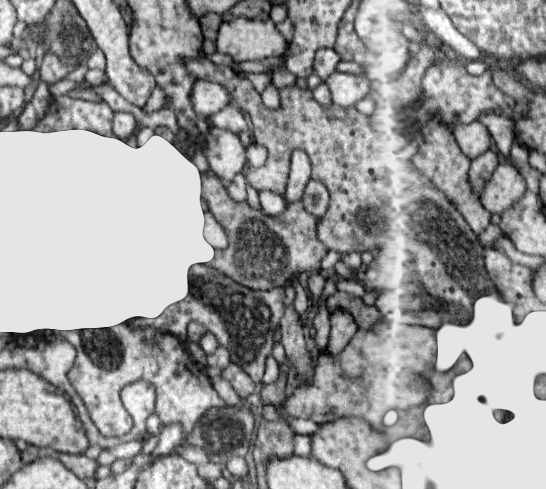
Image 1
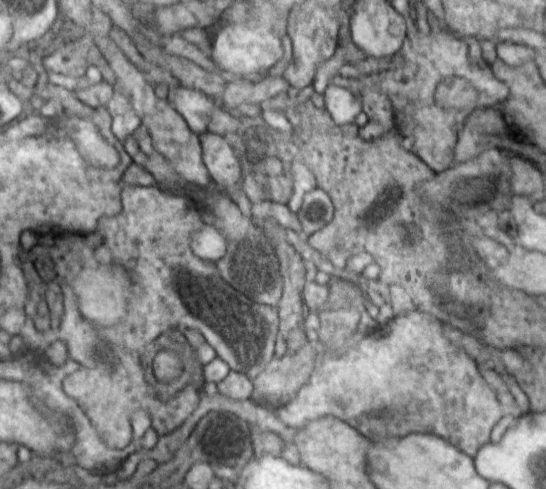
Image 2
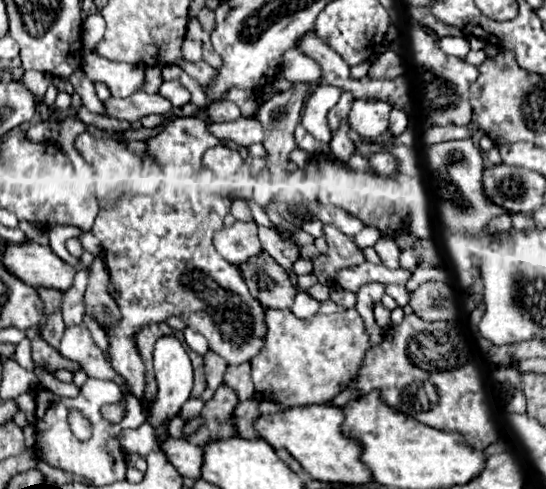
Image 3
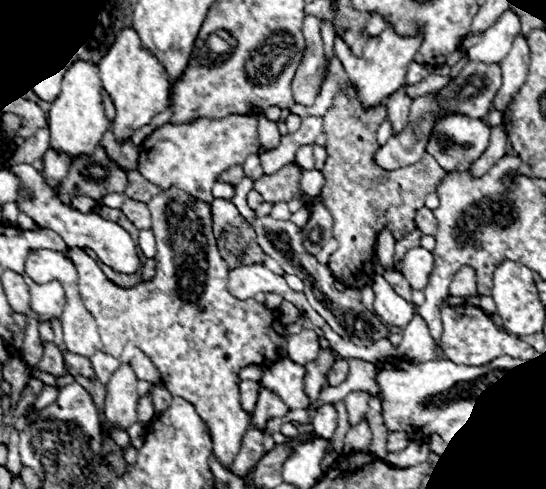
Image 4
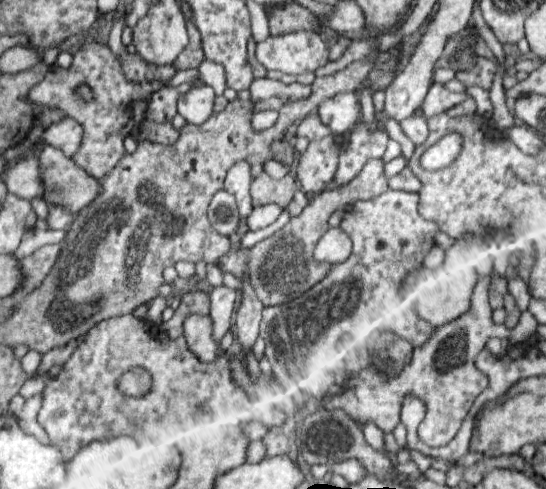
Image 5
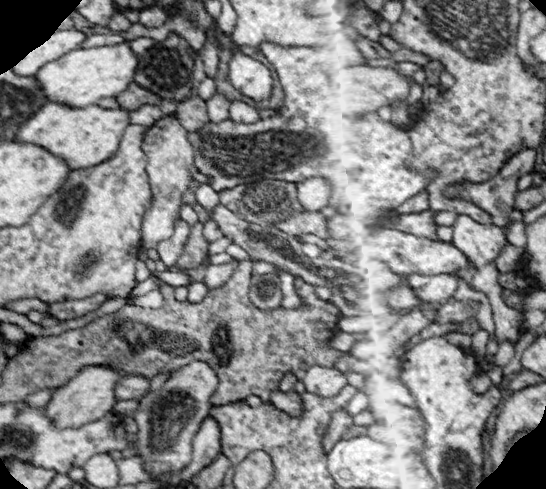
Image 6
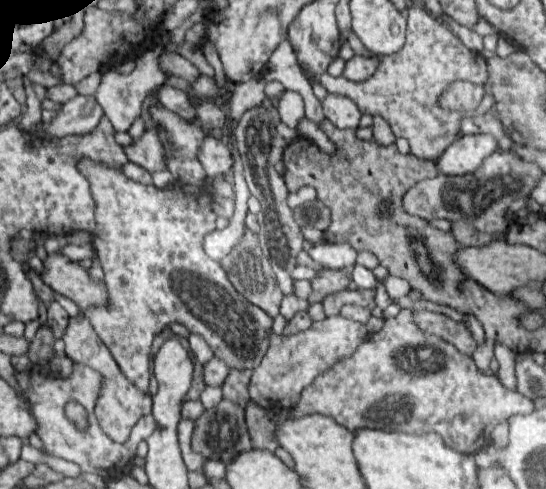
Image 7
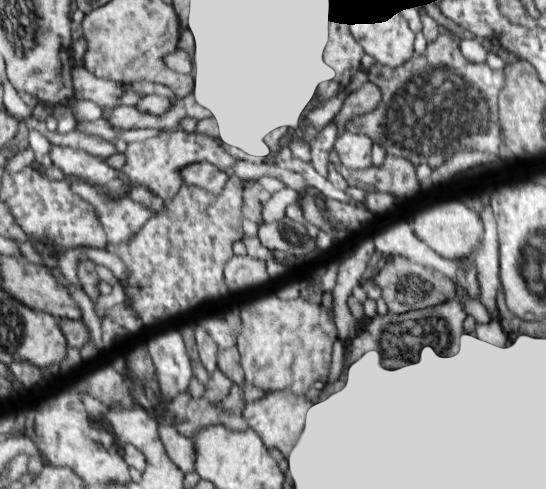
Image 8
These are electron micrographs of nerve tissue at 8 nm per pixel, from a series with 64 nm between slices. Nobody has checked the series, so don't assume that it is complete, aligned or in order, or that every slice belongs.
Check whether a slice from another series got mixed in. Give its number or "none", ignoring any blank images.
none

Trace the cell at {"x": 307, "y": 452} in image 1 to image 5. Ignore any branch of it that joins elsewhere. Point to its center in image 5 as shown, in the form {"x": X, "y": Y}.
{"x": 256, "y": 452}

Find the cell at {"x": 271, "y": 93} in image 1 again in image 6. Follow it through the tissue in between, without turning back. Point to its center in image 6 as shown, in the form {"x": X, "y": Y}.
{"x": 352, "y": 324}

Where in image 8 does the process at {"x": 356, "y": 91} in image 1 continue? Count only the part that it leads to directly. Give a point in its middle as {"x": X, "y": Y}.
{"x": 353, "y": 151}

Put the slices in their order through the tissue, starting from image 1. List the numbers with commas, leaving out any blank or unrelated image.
1, 5, 2, 6, 7, 4, 3, 8

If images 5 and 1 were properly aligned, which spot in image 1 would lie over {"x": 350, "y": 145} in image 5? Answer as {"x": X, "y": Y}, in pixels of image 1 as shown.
{"x": 189, "y": 132}

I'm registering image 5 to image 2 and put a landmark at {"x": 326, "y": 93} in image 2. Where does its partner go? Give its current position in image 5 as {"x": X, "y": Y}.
{"x": 213, "y": 96}

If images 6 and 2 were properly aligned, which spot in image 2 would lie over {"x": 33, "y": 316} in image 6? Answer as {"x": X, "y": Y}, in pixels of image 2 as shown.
{"x": 493, "y": 363}

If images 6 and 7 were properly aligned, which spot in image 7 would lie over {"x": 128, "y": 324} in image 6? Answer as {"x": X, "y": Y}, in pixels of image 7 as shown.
{"x": 434, "y": 288}

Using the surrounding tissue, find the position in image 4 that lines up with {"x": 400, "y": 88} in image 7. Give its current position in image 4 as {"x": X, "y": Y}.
{"x": 475, "y": 237}

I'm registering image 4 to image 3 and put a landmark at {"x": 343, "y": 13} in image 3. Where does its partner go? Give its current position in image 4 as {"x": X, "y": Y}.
{"x": 476, "y": 349}

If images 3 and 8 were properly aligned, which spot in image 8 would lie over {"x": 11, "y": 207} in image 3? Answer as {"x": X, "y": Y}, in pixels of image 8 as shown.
{"x": 20, "y": 229}

